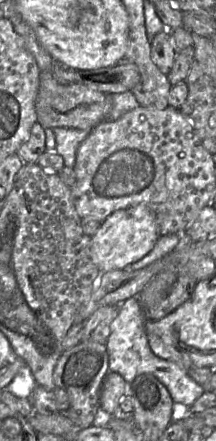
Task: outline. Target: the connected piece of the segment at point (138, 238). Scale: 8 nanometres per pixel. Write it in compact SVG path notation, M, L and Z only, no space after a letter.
M136 205L116 210L104 220L91 237L91 260L101 272L125 269L147 255L159 237L156 216L147 206Z

